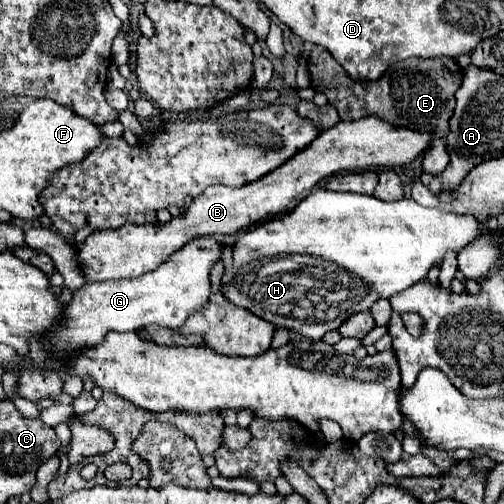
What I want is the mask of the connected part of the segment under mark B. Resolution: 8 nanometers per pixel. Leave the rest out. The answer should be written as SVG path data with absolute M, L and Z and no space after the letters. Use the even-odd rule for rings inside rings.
M364 117L358 121L340 121L334 127L320 131L318 137L300 153L290 157L284 165L268 173L266 177L248 183L244 187L210 185L198 201L194 199L188 211L174 217L170 223L146 223L134 225L126 223L120 229L108 229L88 235L82 243L72 243L80 269L86 281L108 281L108 279L130 279L156 269L174 251L178 251L186 241L204 235L236 235L240 229L290 209L292 199L310 191L320 179L330 177L340 171L356 171L370 167L404 167L412 163L422 151L428 149L432 141L430 133L416 133L404 127L394 127L378 117Z

